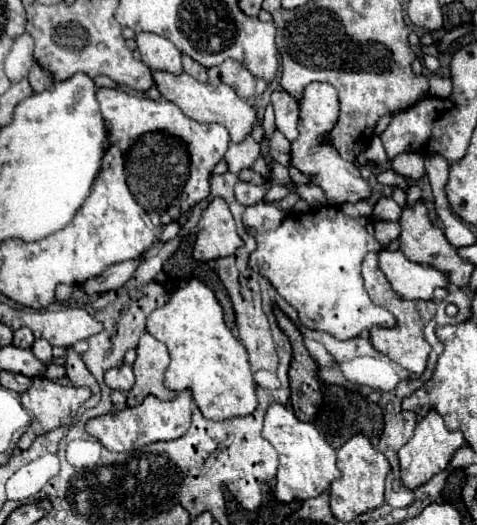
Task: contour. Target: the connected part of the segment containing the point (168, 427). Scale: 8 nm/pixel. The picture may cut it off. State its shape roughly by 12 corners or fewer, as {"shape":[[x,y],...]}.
{"shape":[[192,392],[146,396],[136,408],[92,418],[86,432],[110,452],[180,438]]}

